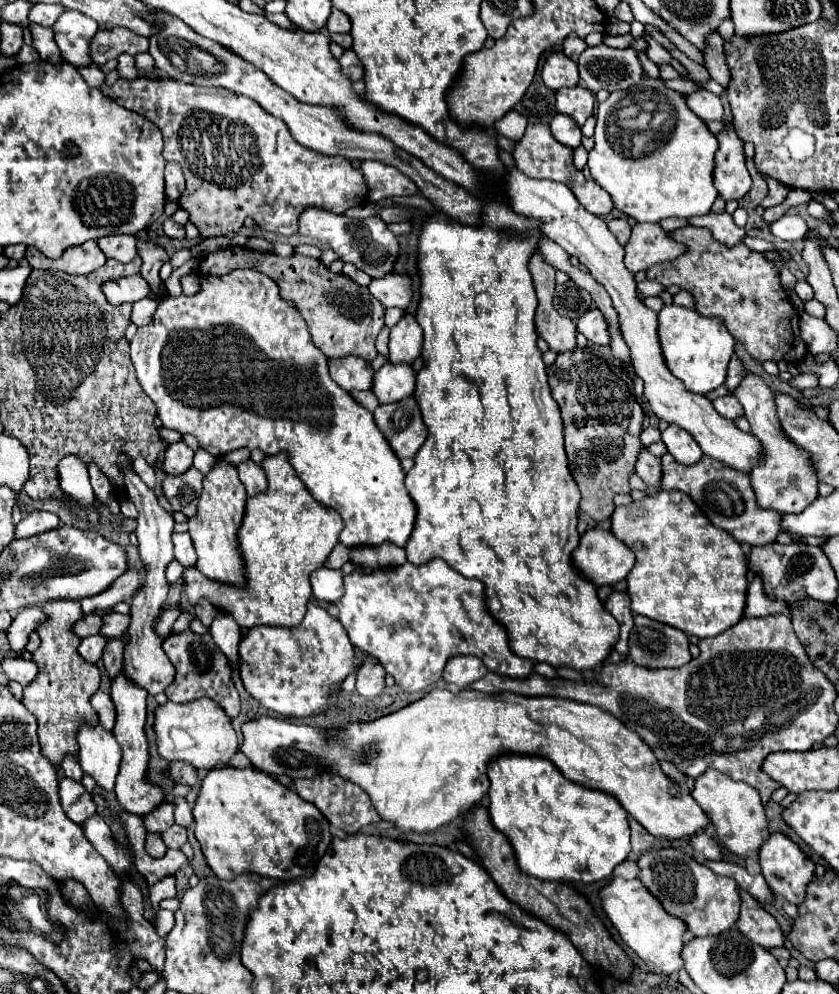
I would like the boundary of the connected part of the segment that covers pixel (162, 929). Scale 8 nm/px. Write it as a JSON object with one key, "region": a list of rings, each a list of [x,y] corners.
{"region":[[[158,911],[158,915],[156,915],[156,933],[160,937],[166,937],[172,927],[174,927],[174,913]]]}

